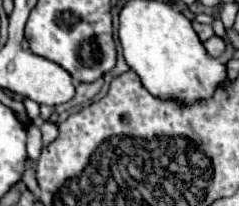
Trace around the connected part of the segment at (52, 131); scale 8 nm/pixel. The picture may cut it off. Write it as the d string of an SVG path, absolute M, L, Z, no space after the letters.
M44 122L44 124L40 126L40 130L42 130L42 140L44 140L46 146L48 146L50 142L54 142L56 136L58 136L58 126L52 124L52 122Z

